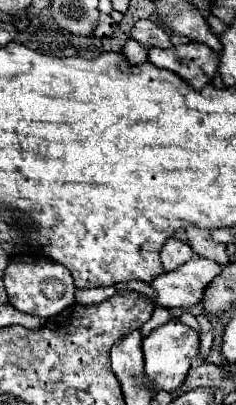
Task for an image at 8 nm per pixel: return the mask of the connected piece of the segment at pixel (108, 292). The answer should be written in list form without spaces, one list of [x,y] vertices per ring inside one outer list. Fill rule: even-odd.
[[[85,288],[85,290],[77,290],[75,292],[75,302],[77,304],[99,304],[111,296],[115,296],[119,290],[117,288]]]

